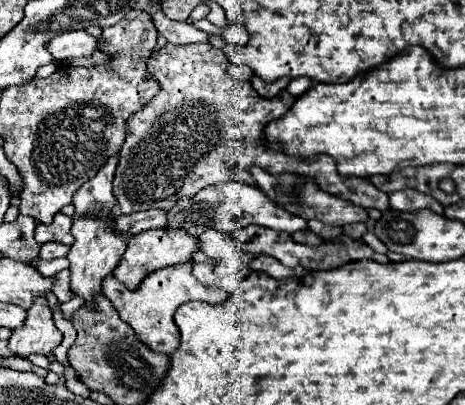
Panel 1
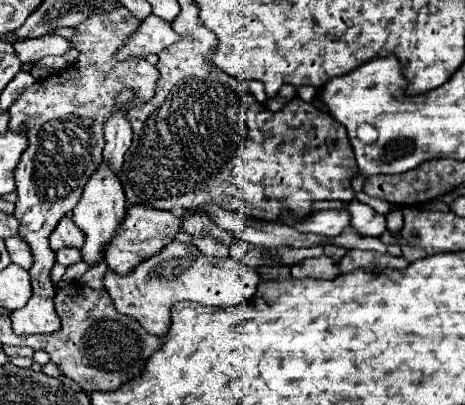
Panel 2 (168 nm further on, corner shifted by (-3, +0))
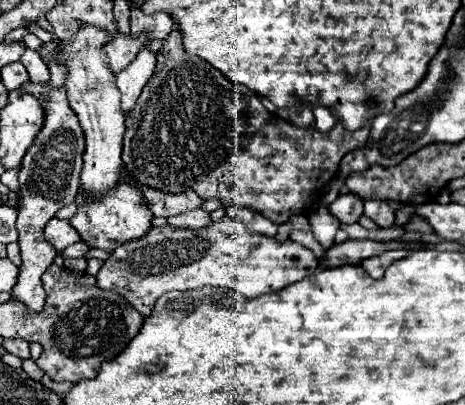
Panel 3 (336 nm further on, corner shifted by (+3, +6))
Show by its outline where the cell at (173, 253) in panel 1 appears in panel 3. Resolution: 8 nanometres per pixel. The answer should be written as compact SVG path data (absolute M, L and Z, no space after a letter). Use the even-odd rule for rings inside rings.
M117 182L99 198L91 198L87 194L83 196L83 192L79 192L77 202L77 212L69 218L69 222L91 248L103 248L107 252L113 252L119 244L143 236L151 226L153 214L149 212L149 208L145 208L141 200L141 190L127 182Z

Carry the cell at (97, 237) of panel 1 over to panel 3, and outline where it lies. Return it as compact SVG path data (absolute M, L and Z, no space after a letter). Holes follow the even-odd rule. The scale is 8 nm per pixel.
M83 24L79 34L75 34L73 38L69 40L53 38L39 50L43 60L57 60L67 70L65 78L67 100L71 110L77 114L85 134L81 188L89 196L101 196L103 192L113 188L119 180L119 172L123 166L121 148L125 134L125 114L121 112L121 92L115 86L115 74L111 72L105 60L103 48L107 42L111 42L111 36L105 30L95 28L91 24Z

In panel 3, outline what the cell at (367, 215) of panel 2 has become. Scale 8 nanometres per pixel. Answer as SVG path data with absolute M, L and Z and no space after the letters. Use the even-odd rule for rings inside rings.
M365 200L365 216L369 216L381 228L395 224L395 210L387 202Z

